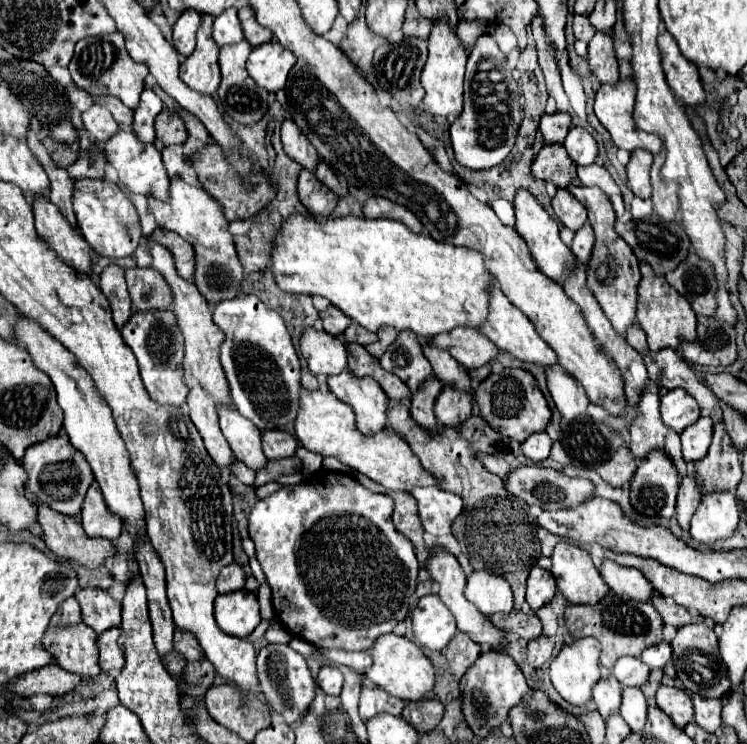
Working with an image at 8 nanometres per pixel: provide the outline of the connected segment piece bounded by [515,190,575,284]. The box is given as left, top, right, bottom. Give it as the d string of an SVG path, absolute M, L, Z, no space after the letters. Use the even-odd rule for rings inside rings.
M525 190L515 196L515 216L517 216L515 228L523 236L523 240L527 242L529 252L531 252L531 256L535 260L537 270L541 274L545 274L547 278L551 278L553 282L563 284L571 276L571 272L573 272L575 256L573 256L571 248L565 246L563 240L559 238L559 226L557 226L557 222L541 208L541 204L537 202L537 198L529 196Z

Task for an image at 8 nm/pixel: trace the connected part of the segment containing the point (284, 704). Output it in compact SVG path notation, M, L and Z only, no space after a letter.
M265 644L257 654L257 676L261 680L261 690L269 700L271 708L279 712L287 724L295 724L301 714L309 708L315 696L315 680L307 666L307 660L287 644Z

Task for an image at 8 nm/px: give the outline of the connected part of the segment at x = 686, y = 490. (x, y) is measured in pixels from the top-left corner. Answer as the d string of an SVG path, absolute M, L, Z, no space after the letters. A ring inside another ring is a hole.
M687 476L685 480L681 480L679 494L677 494L677 508L675 508L675 518L683 532L689 532L689 522L691 522L695 510L699 508L699 502L701 502L699 488L697 488L695 480L691 476Z

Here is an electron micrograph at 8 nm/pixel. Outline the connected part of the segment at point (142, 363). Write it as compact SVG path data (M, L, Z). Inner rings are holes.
M149 312L149 316L133 314L125 328L121 330L125 344L133 350L145 390L151 400L161 406L181 406L185 404L187 388L181 380L181 356L183 356L183 340L181 332L177 332L177 324L173 324L173 312Z

